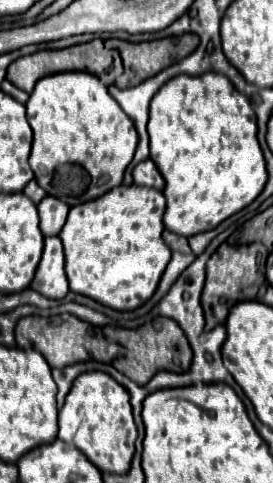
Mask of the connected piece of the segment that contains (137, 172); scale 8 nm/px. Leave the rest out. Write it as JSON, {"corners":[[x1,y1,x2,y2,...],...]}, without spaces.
{"corners":[[150,158,136,164,132,174,134,174,134,184,138,184,138,186,150,186,150,188,156,188,156,190,164,188,164,178]]}

